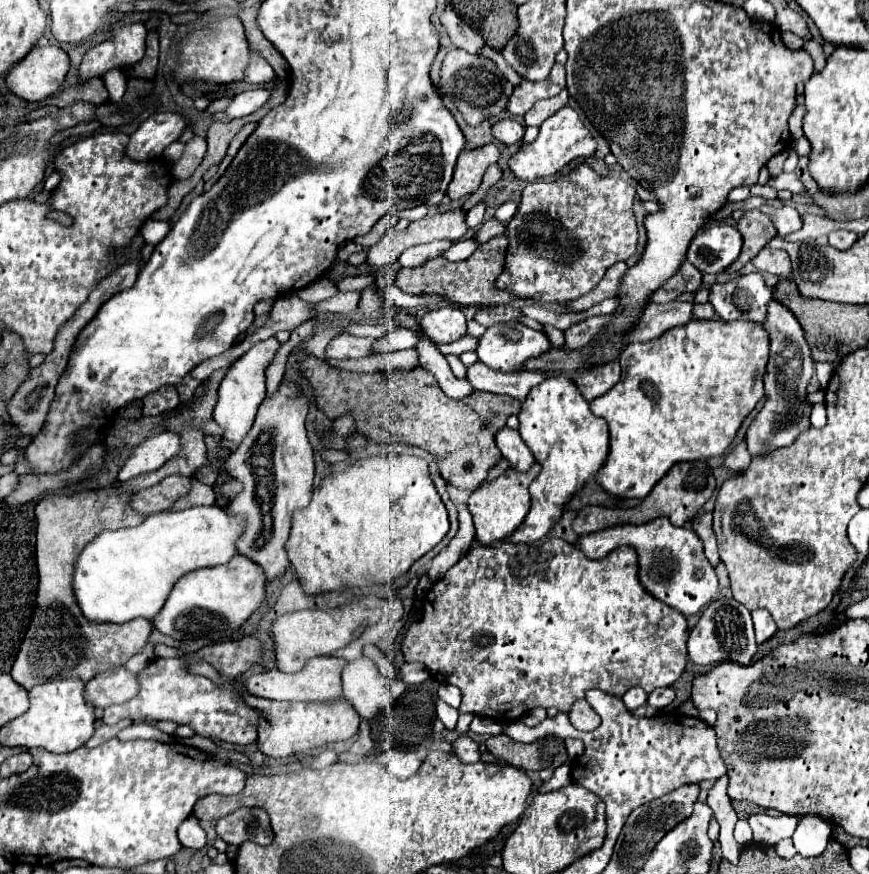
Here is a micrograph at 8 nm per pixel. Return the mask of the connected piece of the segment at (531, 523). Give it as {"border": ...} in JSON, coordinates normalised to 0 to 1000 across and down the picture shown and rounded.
{"border":[[[651,428],[628,430],[608,455],[601,460],[598,474],[598,499],[612,515],[617,529],[624,533],[619,547],[610,554],[612,581],[603,593],[601,602],[587,611],[589,622],[617,620],[638,602],[644,593],[649,577],[656,568],[670,558],[670,554],[684,545],[700,519],[700,485],[695,478],[681,474],[677,460]]]}

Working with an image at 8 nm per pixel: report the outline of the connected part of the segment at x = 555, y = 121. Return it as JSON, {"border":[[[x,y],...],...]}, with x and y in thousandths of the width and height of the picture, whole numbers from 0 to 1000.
{"border":[[[651,121],[651,124],[642,126],[640,130],[635,130],[631,137],[626,137],[621,144],[619,158],[612,165],[598,167],[598,172],[587,181],[585,188],[587,188],[587,195],[594,204],[605,206],[605,208],[614,208],[621,204],[638,201],[654,185],[658,185],[663,181],[681,178],[684,172],[686,172],[686,160],[681,158],[677,146],[670,142],[665,130],[656,121]]]}

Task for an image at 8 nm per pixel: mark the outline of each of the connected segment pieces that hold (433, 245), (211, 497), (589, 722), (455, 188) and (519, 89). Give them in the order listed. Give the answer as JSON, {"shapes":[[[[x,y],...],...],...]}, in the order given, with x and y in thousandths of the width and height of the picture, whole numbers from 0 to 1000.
{"shapes":[[[[495,277],[495,279],[481,279],[472,286],[467,286],[463,293],[460,293],[460,302],[463,304],[483,304],[486,300],[495,297],[495,295],[502,295],[506,293],[513,284],[518,284],[520,277]]],[[[223,551],[219,556],[219,563],[209,570],[205,570],[200,574],[200,579],[193,586],[205,586],[205,584],[214,584],[219,579],[244,579],[249,572],[249,565],[244,561],[244,556],[237,556],[232,551]]],[[[665,801],[661,803],[661,808],[654,815],[656,826],[663,835],[684,835],[690,828],[690,819],[679,810],[679,805],[674,801]]],[[[568,162],[545,169],[545,172],[534,172],[527,178],[522,204],[513,220],[518,224],[518,229],[529,229],[534,224],[541,224],[552,213],[557,195],[564,188],[568,188],[573,183],[573,178],[575,178],[575,172]]],[[[638,73],[631,92],[626,92],[626,94],[601,92],[601,96],[591,101],[591,108],[589,108],[582,126],[591,133],[603,133],[619,114],[640,110],[647,101],[651,101],[651,80],[649,80],[649,76]]]]}

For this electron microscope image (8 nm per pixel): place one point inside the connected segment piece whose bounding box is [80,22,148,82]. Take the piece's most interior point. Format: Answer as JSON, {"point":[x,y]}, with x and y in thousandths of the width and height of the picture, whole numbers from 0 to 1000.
{"point":[146,54]}

